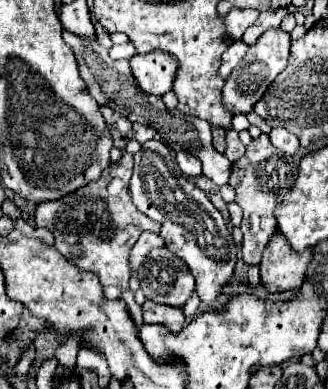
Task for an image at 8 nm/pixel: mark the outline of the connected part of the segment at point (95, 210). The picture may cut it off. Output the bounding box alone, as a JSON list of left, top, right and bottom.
[35,154,159,292]

